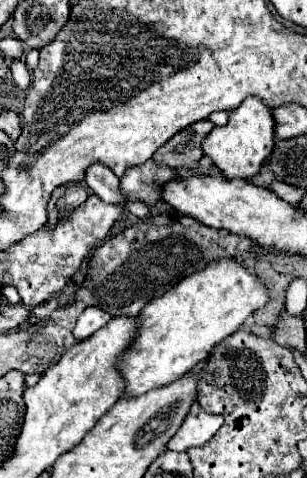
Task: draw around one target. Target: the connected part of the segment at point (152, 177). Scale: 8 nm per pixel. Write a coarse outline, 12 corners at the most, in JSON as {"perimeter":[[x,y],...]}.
{"perimeter":[[154,158],[130,168],[120,188],[128,202],[156,204],[176,172]]}

